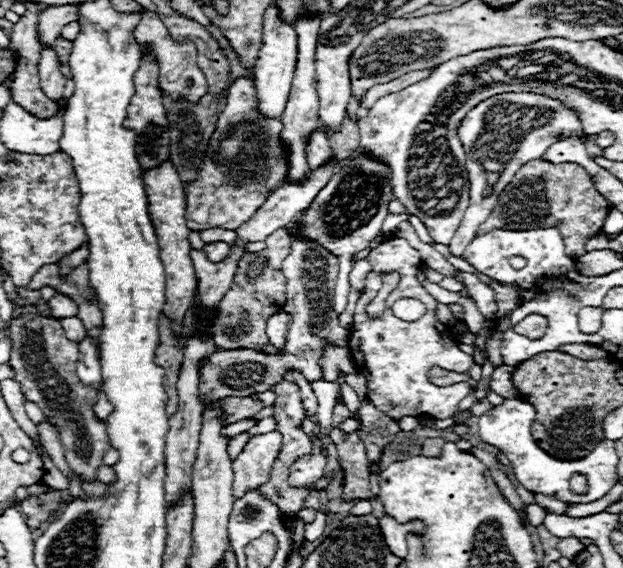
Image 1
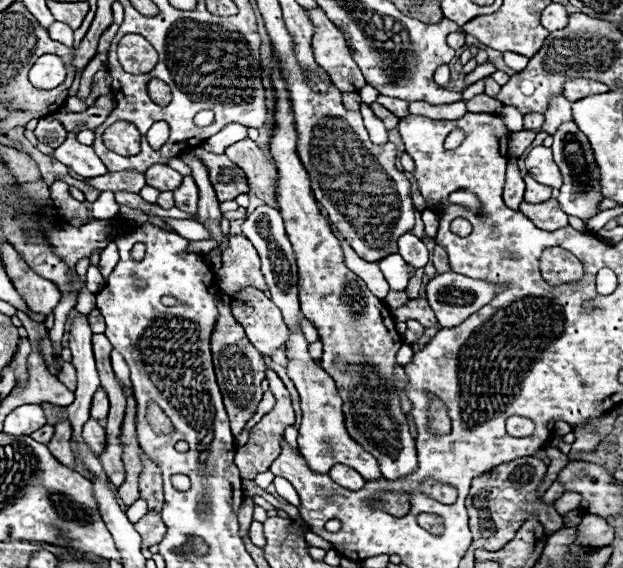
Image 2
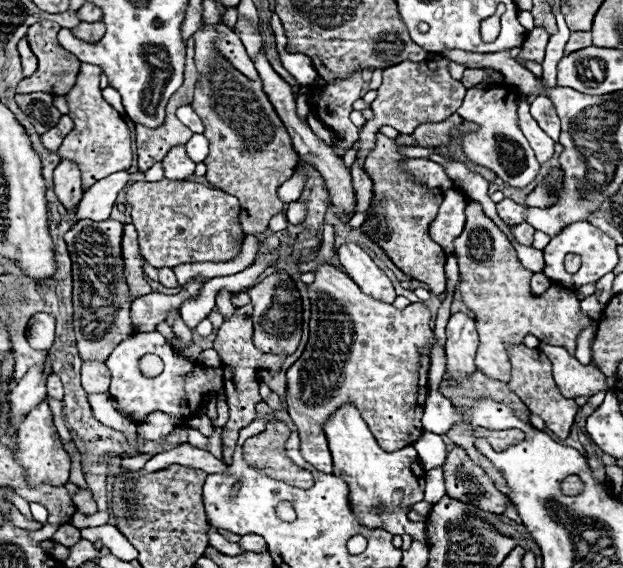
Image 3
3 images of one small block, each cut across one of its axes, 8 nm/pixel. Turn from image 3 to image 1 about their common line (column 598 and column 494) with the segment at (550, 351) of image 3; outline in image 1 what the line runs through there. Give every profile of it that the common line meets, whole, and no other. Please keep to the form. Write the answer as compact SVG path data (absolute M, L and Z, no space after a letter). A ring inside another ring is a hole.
M506 364L494 370L492 390L494 390L496 394L500 394L502 398L516 398L516 396L518 396L516 390L512 388L512 380L510 380L512 372L514 372L514 366L506 366Z

